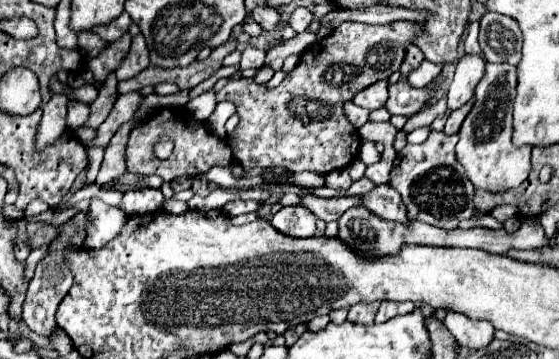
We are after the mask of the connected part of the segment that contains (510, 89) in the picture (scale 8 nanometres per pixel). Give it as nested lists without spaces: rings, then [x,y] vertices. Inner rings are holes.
[[[486,63],[486,73],[476,87],[476,103],[462,123],[456,155],[476,189],[500,193],[522,185],[530,173],[530,147],[512,147],[512,95],[516,95],[516,67]]]

